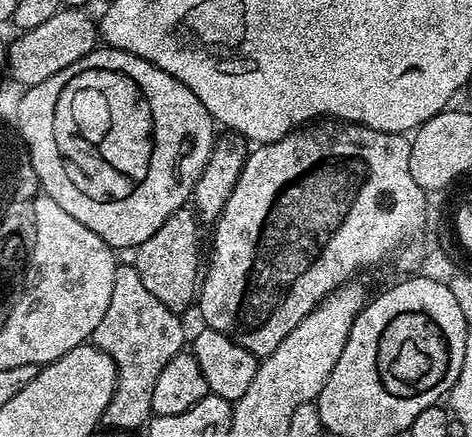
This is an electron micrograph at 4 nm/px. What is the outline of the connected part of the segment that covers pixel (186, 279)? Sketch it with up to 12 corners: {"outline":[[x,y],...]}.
{"outline":[[176,214],[134,249],[157,302],[183,314],[197,300],[199,240]]}

